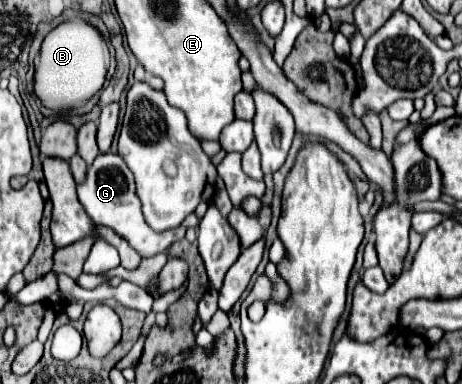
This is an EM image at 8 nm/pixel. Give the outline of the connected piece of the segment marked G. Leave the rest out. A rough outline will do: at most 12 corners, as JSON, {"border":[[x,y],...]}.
{"border":[[99,154],[77,184],[95,224],[117,230],[143,258],[165,252],[199,224],[155,232],[143,218],[131,170]]}

